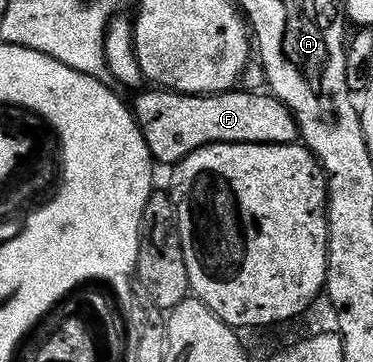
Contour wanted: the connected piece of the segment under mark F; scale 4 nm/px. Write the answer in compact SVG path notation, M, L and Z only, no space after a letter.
M242 87L224 93L177 93L158 88L155 108L161 113L157 125L149 125L149 137L161 141L157 145L158 162L176 163L191 151L211 143L271 143L291 145L298 140L297 124L291 111L268 91L248 93Z

